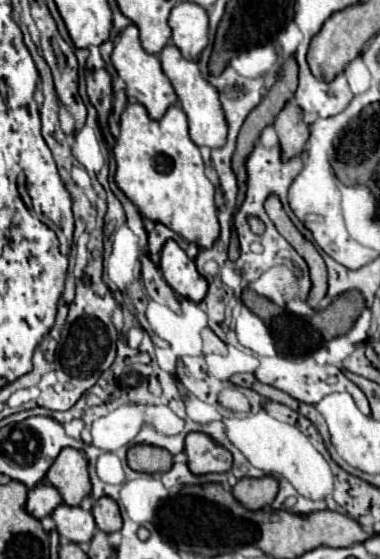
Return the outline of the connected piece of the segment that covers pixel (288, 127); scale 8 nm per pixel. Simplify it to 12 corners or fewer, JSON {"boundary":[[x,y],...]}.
{"boundary":[[294,101],[274,121],[284,161],[298,157],[308,125]]}

